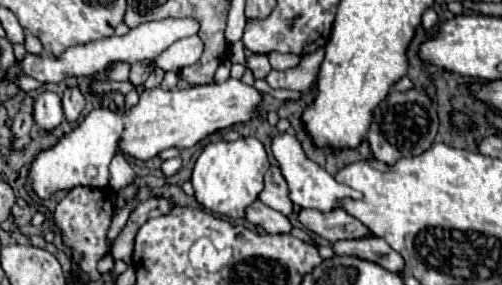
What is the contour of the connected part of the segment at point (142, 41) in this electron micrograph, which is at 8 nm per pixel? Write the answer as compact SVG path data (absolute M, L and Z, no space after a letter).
M165 18L165 20L153 20L139 24L137 28L131 28L125 36L109 36L103 40L93 40L81 46L73 46L65 50L61 56L37 56L37 54L25 54L23 60L19 60L19 68L25 76L31 76L39 80L41 84L57 84L71 76L93 76L97 72L105 72L117 62L139 62L139 60L155 60L165 48L169 48L173 42L193 36L199 32L199 22L195 18Z

